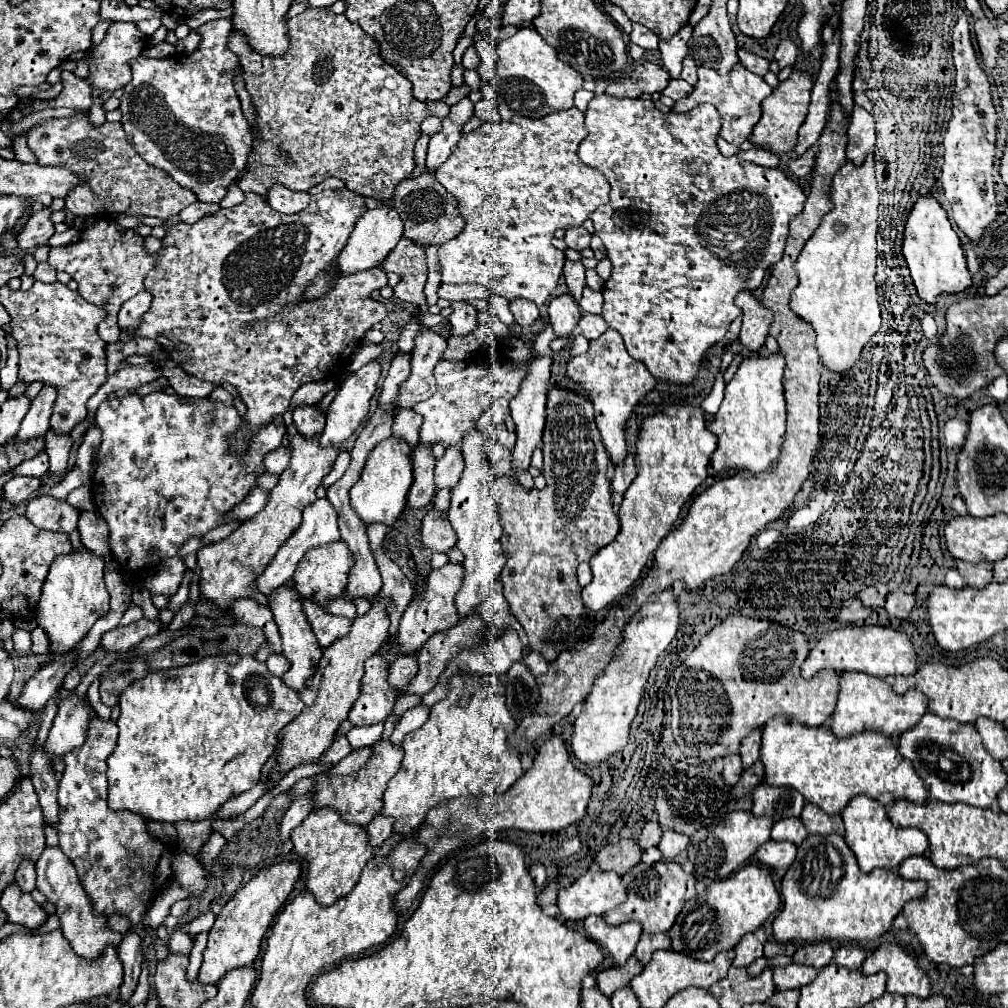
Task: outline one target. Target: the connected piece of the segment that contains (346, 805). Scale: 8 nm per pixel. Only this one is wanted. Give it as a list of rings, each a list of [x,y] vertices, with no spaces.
[[[381,739],[379,743],[375,743],[371,747],[371,757],[369,761],[353,775],[345,775],[345,777],[333,777],[333,775],[315,775],[313,777],[313,811],[321,809],[321,807],[333,807],[341,819],[345,819],[347,823],[355,823],[361,827],[367,827],[371,823],[371,819],[381,811],[383,807],[383,791],[387,781],[391,779],[393,771],[399,769],[403,759],[403,751],[401,747],[393,745],[389,739]]]

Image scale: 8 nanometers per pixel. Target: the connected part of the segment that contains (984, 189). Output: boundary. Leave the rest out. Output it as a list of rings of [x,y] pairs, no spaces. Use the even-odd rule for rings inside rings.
[[[961,17],[953,29],[953,59],[957,69],[957,83],[953,91],[953,119],[945,131],[945,163],[943,163],[943,193],[951,205],[957,227],[971,239],[981,241],[985,229],[997,219],[997,201],[993,191],[993,165],[999,159],[997,153],[997,127],[999,117],[991,97],[991,83],[987,73],[977,61],[971,45],[971,33],[967,17]],[[985,167],[991,167],[991,175],[983,175]]]

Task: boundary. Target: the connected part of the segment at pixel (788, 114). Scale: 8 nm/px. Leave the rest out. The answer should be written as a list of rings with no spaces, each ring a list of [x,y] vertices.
[[[793,71],[787,81],[779,83],[779,87],[773,91],[773,95],[769,95],[769,99],[763,101],[761,121],[755,125],[753,135],[749,139],[763,145],[765,149],[769,149],[771,153],[777,153],[777,155],[793,151],[795,143],[797,143],[797,131],[807,115],[813,81],[815,81],[815,75],[805,73],[805,71]]]

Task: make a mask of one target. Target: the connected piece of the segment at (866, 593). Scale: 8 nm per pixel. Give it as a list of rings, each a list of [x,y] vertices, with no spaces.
[[[865,587],[861,593],[859,593],[859,599],[867,605],[867,607],[883,607],[885,605],[885,595],[881,595],[875,587]]]

